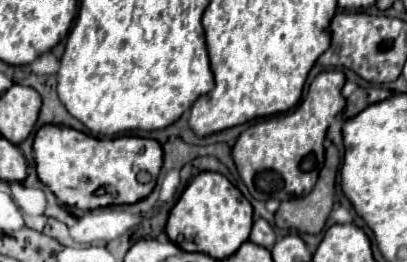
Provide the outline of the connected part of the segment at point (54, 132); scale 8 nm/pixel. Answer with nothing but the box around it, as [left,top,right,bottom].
[34,124,162,210]

